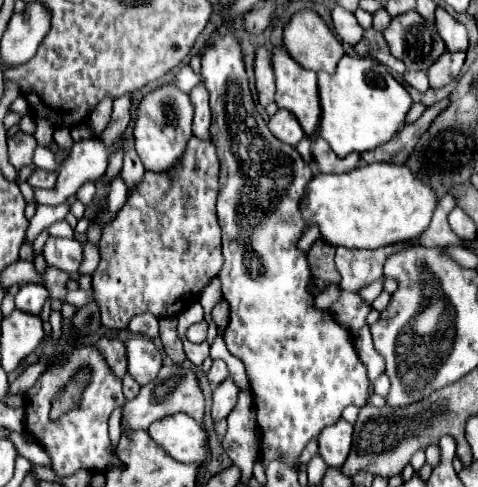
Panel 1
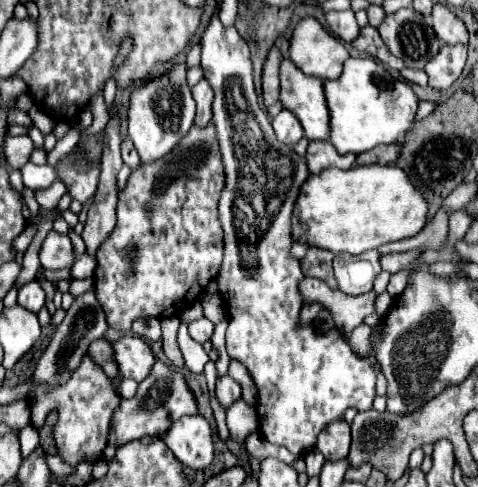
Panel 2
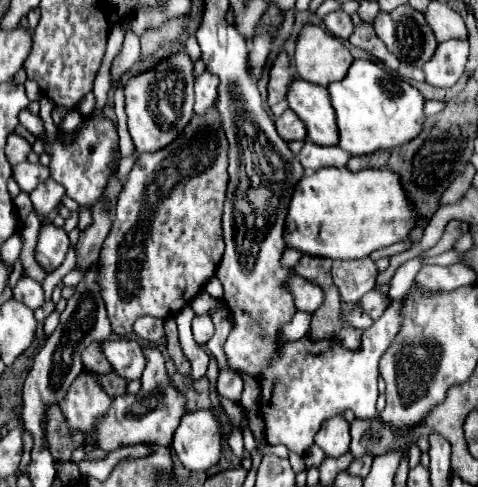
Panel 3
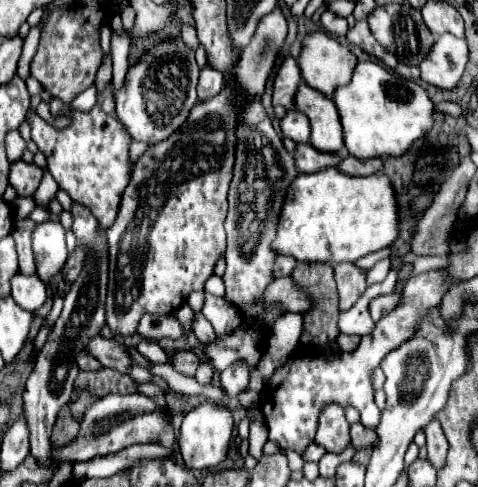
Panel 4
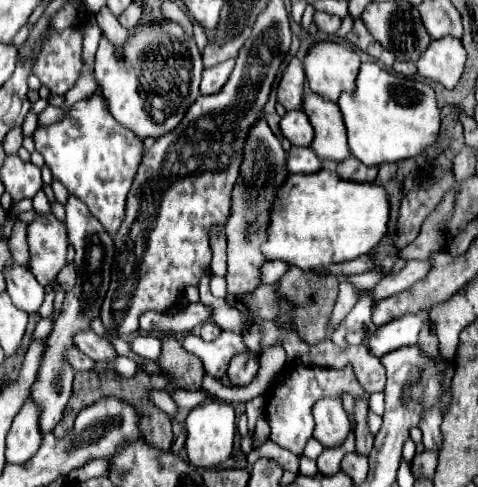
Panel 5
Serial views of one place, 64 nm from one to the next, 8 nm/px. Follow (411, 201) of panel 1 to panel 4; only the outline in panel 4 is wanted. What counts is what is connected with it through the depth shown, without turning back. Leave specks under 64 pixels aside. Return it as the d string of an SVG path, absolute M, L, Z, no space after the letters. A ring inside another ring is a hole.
M324 168L314 174L298 174L296 180L286 190L286 202L280 212L278 232L272 242L276 254L292 256L296 262L304 264L338 264L338 262L356 262L358 258L390 246L398 236L398 204L394 190L388 188L384 176L354 178L344 176L338 168Z

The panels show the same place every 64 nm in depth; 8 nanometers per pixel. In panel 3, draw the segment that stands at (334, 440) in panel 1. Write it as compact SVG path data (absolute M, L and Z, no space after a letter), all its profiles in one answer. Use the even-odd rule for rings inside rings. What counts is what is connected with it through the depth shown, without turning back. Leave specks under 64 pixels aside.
M342 414L328 418L318 434L316 444L326 452L326 456L342 456L350 448L350 424Z

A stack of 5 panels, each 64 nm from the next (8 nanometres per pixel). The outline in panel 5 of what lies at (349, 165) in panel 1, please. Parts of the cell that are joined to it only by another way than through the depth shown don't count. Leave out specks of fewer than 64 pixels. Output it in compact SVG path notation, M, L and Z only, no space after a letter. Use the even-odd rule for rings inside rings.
M292 146L286 152L286 172L288 174L312 174L318 168L322 168L322 162L310 148Z

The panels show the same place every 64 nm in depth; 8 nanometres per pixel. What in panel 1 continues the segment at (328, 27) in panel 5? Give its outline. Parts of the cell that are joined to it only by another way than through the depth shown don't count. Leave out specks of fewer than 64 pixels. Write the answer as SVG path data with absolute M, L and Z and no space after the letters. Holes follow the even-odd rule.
M334 8L334 10L330 12L330 16L332 16L332 24L334 24L336 34L338 34L344 42L348 42L348 44L354 46L354 44L360 40L360 36L364 34L362 26L358 24L358 20L356 20L356 16L354 16L352 12L348 12L348 10L344 10L344 8Z

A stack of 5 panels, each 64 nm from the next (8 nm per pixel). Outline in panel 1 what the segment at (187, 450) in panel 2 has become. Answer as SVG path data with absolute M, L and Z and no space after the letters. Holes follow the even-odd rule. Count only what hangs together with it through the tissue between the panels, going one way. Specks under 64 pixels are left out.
M188 414L168 416L168 420L152 424L148 434L178 462L202 466L208 458L206 430L200 422L196 422Z

